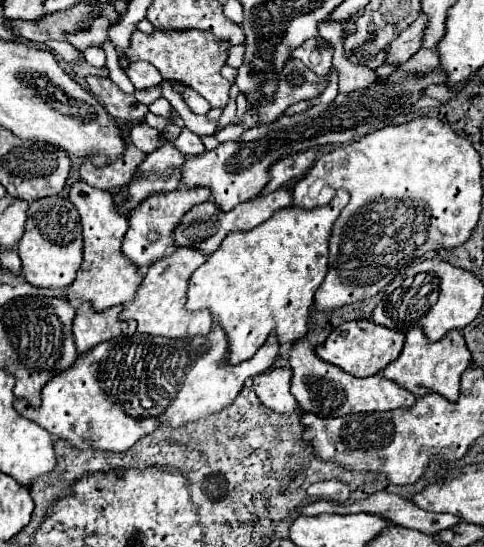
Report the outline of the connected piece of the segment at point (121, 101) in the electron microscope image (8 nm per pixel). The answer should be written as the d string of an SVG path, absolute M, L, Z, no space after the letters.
M87 77L89 91L105 105L111 117L119 121L143 121L143 117L149 113L147 105L139 103L133 95L125 95L111 79L101 77Z

